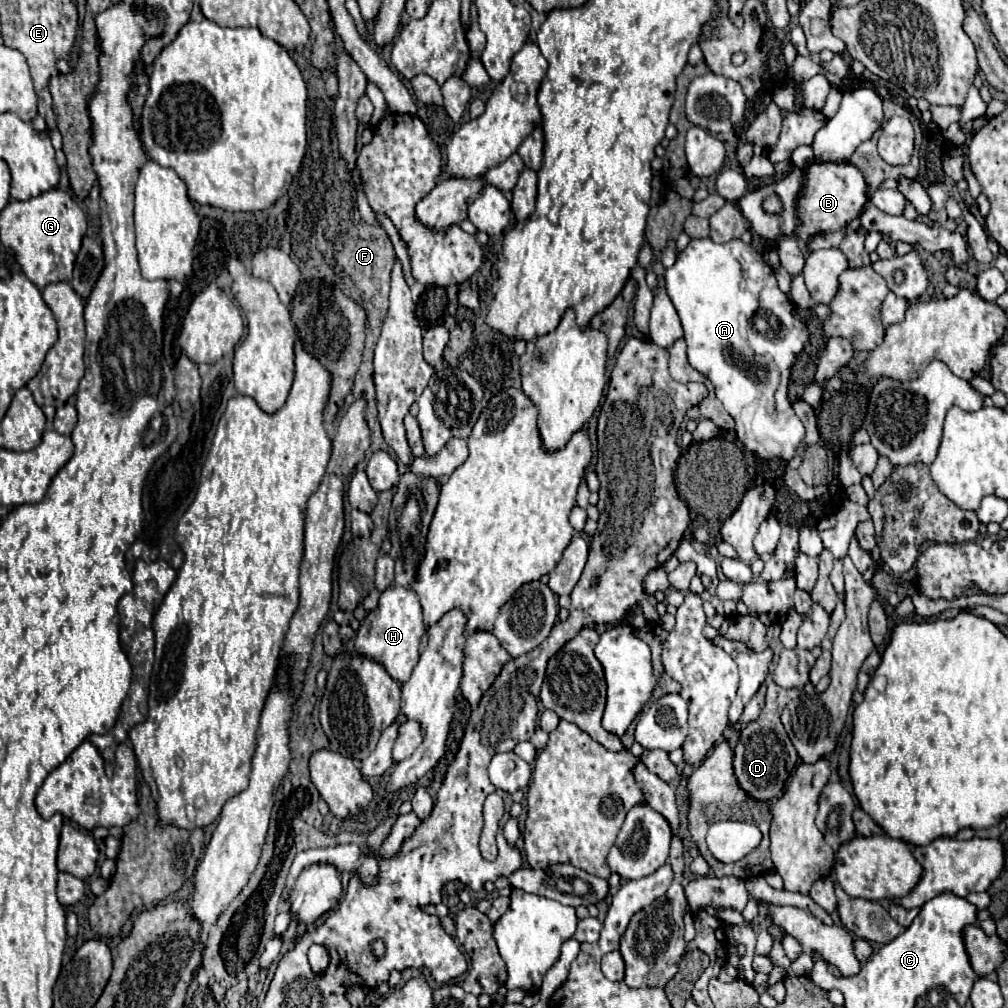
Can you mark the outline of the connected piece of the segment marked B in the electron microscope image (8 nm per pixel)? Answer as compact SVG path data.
M812 162L804 176L804 192L798 200L798 212L800 212L800 228L798 238L808 240L810 236L822 234L822 232L834 232L842 228L848 220L858 218L860 210L866 202L866 182L858 168L852 164L830 164L830 162Z

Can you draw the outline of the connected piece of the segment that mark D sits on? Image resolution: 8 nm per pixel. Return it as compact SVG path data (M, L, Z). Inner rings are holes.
M774 682L768 684L766 704L764 704L760 716L740 732L738 746L734 748L734 774L736 774L736 780L740 782L740 788L752 800L776 798L782 792L782 788L790 776L788 766L786 766L786 758L796 758L796 750L794 750L794 746L792 746L792 742L780 722L780 714L784 710L784 706L792 698L798 698L800 694L802 694L800 688L784 690Z

